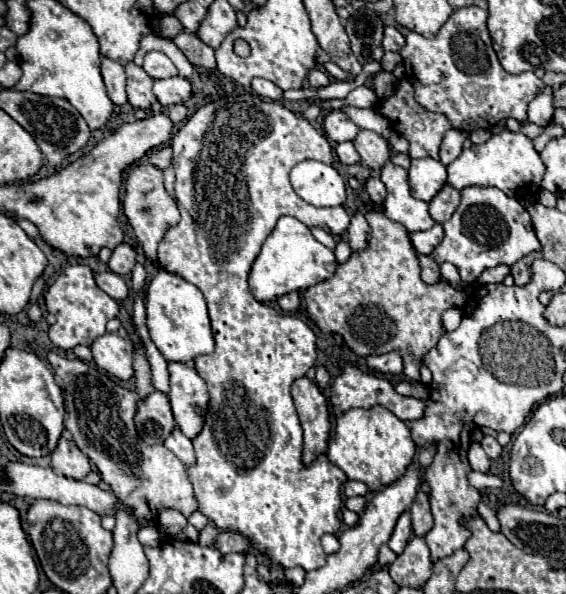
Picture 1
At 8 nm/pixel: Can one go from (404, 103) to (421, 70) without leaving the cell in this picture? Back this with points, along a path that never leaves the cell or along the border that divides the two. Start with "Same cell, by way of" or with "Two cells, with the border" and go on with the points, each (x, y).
Two cells, with the border (407, 77), (411, 79), (411, 83), (415, 88), (415, 99), (426, 110), (446, 115), (449, 123), (452, 123), (453, 129)

